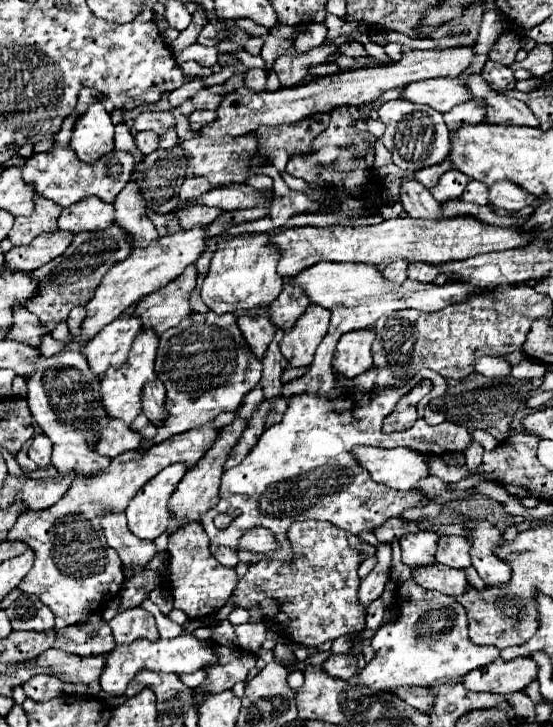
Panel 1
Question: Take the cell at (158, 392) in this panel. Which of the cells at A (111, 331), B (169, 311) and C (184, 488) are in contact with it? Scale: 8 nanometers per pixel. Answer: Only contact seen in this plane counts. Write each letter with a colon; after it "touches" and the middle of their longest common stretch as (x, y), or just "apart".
A: apart
B: apart
C: apart

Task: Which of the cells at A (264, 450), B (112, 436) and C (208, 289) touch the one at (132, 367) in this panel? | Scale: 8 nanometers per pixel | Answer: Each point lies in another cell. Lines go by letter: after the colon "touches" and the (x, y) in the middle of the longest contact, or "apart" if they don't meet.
A: apart
B: touches (121, 419)
C: apart

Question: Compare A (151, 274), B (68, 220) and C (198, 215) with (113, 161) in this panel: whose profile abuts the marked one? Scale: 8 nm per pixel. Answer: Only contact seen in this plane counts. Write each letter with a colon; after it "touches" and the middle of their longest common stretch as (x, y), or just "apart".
A: apart
B: touches (86, 197)
C: apart

